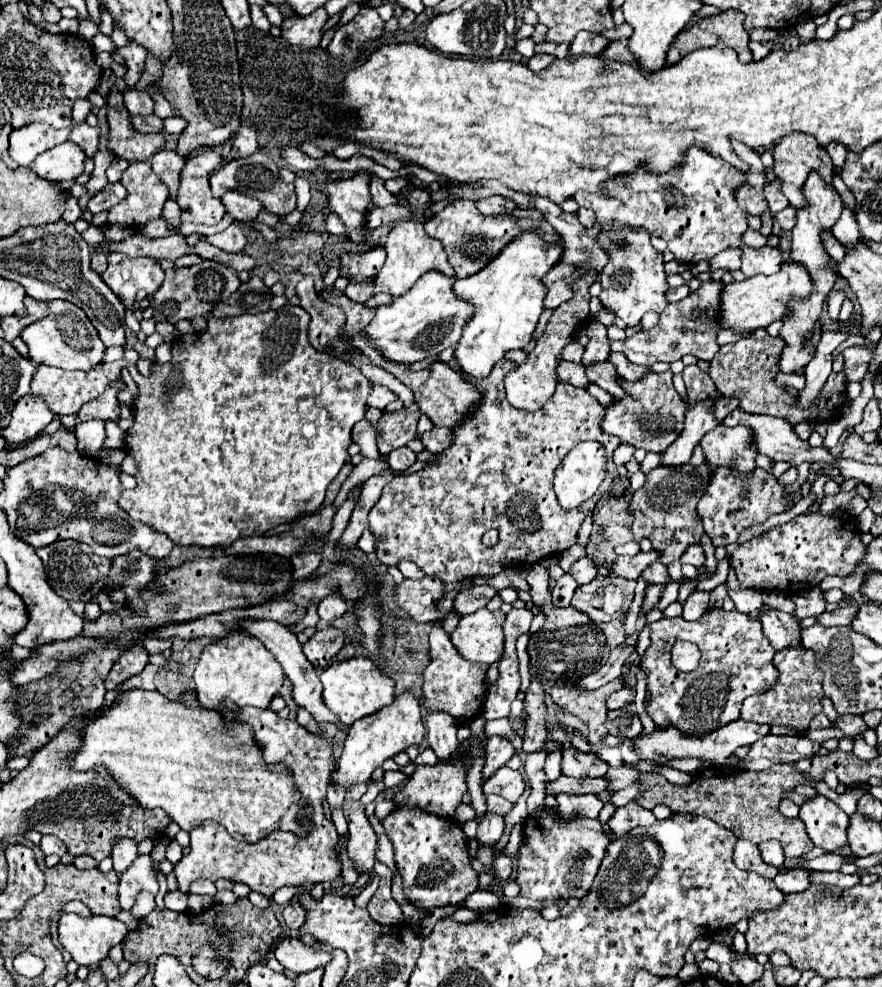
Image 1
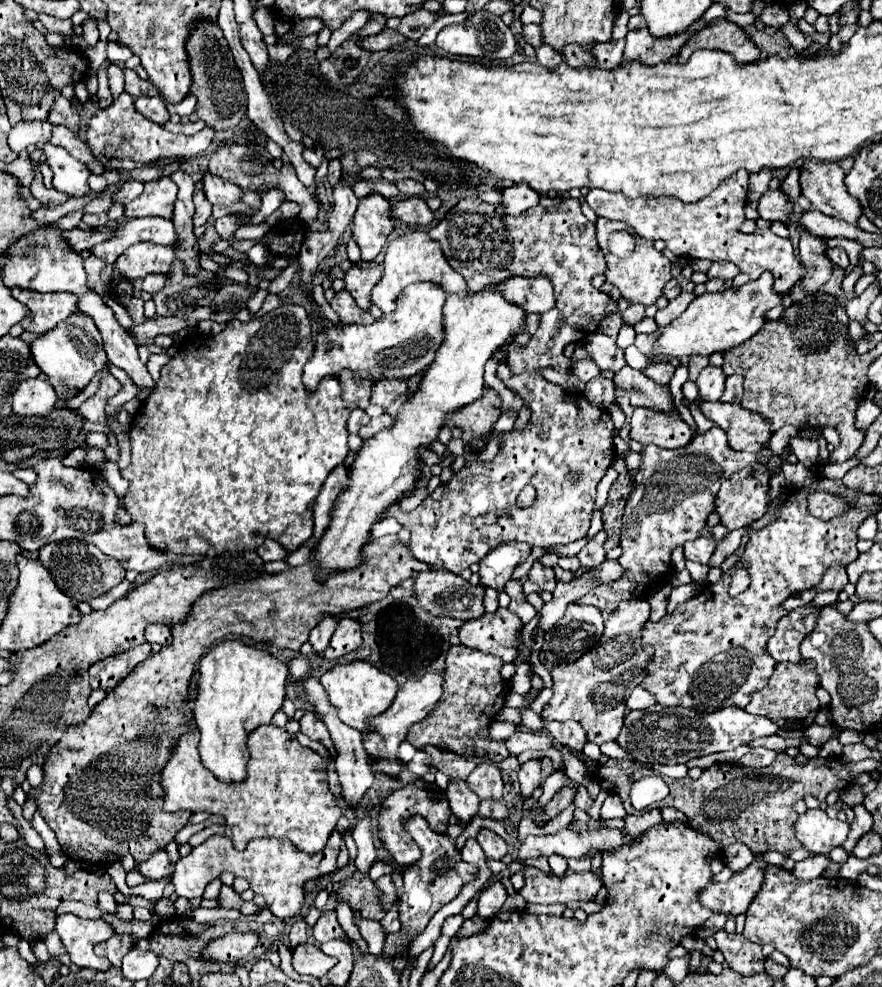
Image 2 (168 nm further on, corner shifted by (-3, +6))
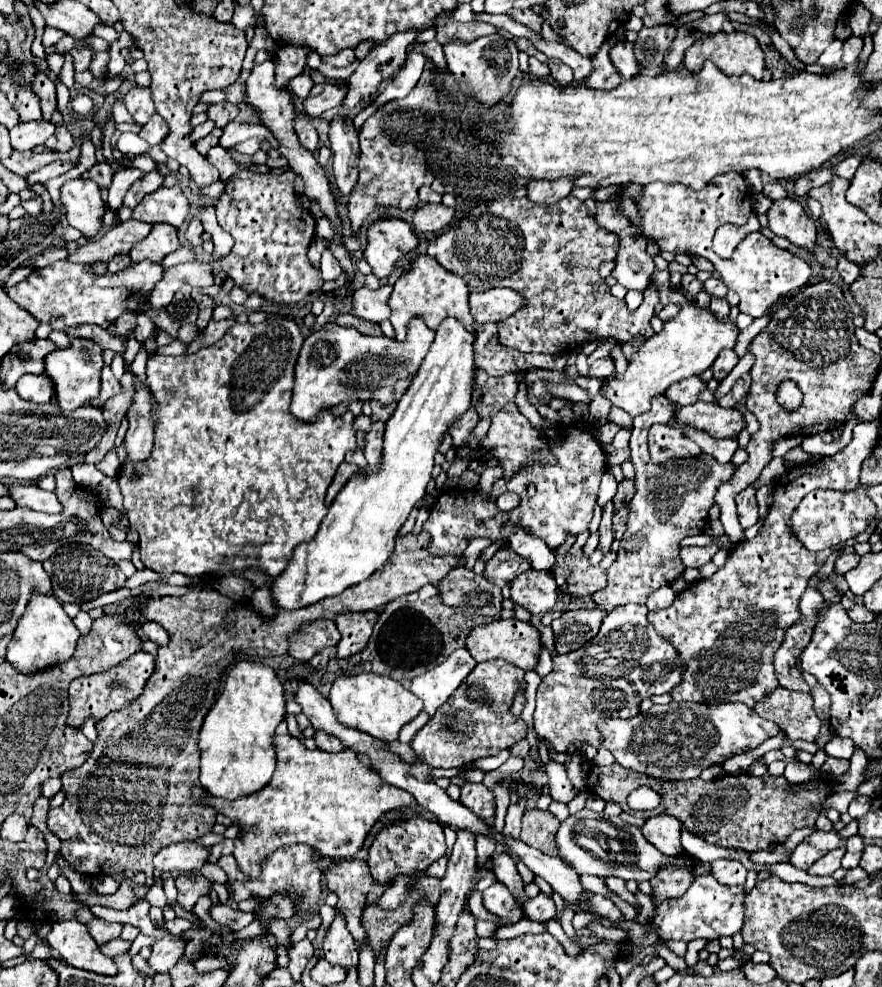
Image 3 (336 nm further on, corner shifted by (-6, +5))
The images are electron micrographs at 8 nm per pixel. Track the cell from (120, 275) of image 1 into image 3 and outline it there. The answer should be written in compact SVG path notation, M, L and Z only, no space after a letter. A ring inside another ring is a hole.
M156 223L156 225L152 225L152 231L148 233L148 237L138 241L130 249L130 259L132 261L142 261L142 259L162 261L168 253L176 251L178 247L180 247L180 243L178 243L176 227L172 227L168 223Z

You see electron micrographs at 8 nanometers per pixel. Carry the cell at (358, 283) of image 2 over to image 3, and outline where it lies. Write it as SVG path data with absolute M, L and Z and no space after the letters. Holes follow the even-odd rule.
M382 285L376 291L370 291L368 287L362 287L352 293L352 313L358 319L370 321L370 323L382 323L392 315L392 309L388 305L388 297L392 293L392 285Z

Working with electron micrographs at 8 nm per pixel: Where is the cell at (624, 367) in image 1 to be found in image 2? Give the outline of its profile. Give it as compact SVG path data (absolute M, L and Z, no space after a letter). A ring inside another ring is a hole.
M649 364L643 374L651 380L655 380L657 384L669 384L671 376L673 376L673 370L675 366L673 364Z

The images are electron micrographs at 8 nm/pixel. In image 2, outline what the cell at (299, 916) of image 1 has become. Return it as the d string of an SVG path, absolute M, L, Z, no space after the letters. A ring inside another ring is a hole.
M297 916L289 932L289 948L295 948L297 944L305 944L305 942L307 942L307 924L305 918Z

